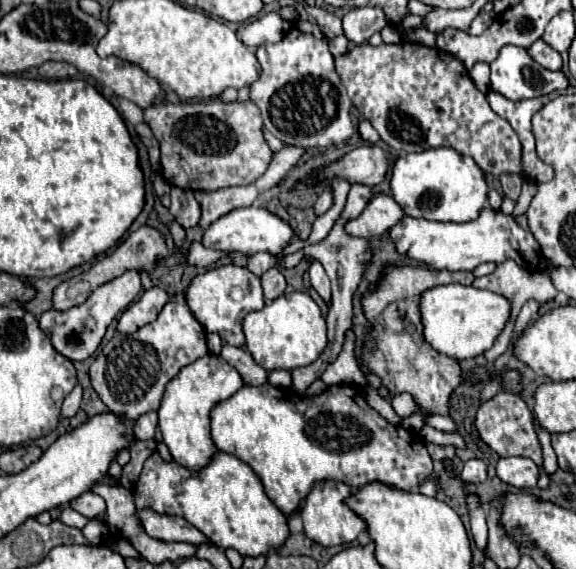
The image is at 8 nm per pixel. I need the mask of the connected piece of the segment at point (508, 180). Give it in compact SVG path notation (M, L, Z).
M503 174L501 176L501 186L503 186L503 194L507 198L517 200L521 194L521 184L523 184L523 176L521 174Z

